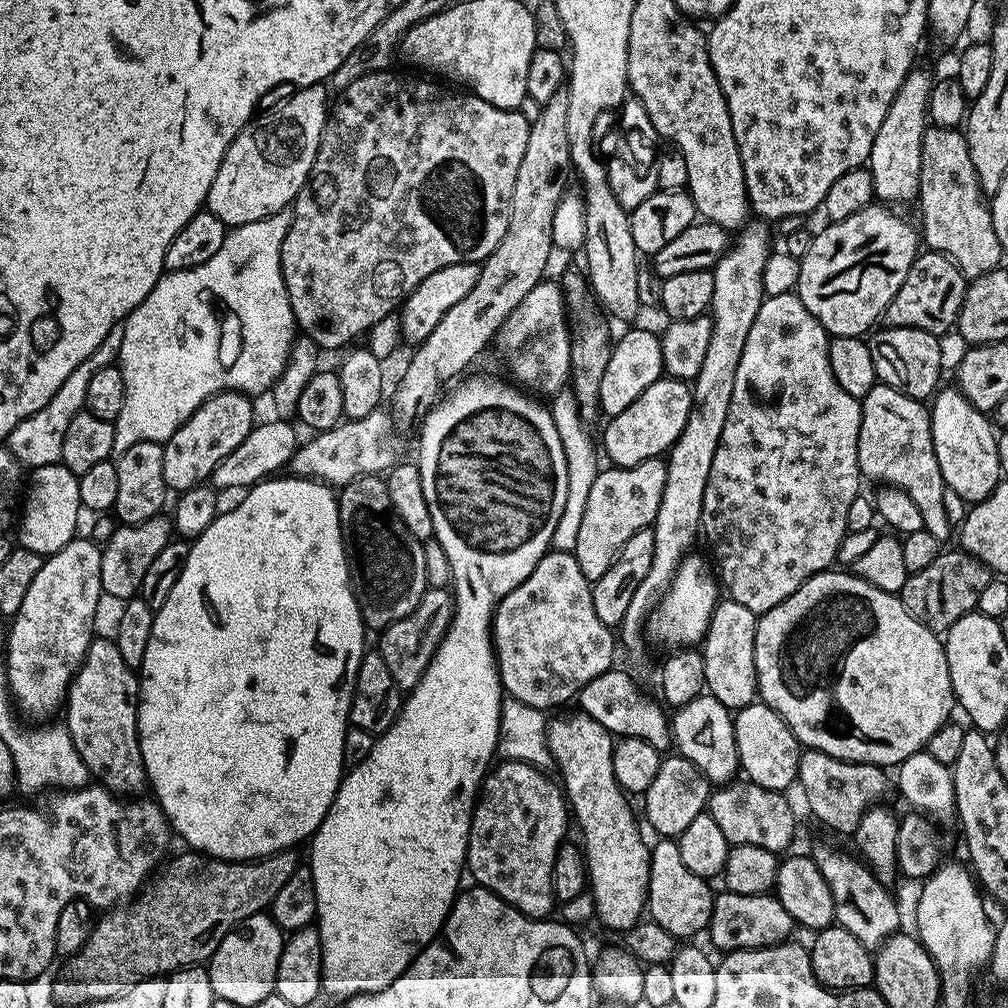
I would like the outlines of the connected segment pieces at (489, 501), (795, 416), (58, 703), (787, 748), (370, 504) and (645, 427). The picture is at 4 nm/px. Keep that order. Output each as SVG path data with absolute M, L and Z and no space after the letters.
M476 376L473 380L458 385L448 397L445 395L435 406L429 407L418 428L418 433L420 432L418 463L422 474L422 494L426 494L426 506L430 506L430 518L434 518L432 535L442 546L442 550L446 550L446 558L450 562L452 571L450 591L456 602L456 613L430 666L426 666L420 681L410 689L406 699L401 703L398 718L392 723L390 730L376 736L376 744L370 750L366 762L362 762L356 768L347 769L326 818L318 826L316 833L310 837L310 845L312 844L310 867L312 881L316 887L320 950L324 957L324 977L320 980L320 987L325 997L333 996L338 1002L389 988L403 972L408 971L417 953L436 939L445 920L448 919L448 913L452 911L452 905L458 896L456 887L460 884L460 872L462 876L462 865L468 855L468 831L472 825L472 809L476 806L484 777L489 775L490 765L493 763L492 755L495 757L498 752L500 707L504 705L506 699L504 687L500 685L500 668L496 664L496 650L492 643L492 618L502 598L506 598L510 590L526 582L534 566L538 566L541 558L550 551L554 529L558 527L558 518L562 518L562 510L566 510L568 471L566 470L566 454L562 450L562 438L558 438L558 426L554 426L551 411L545 405L543 408L539 404L541 403L539 399L533 398L527 391L511 383L508 384L503 384L500 380L487 380L484 376Z
M795 291L764 299L758 314L754 318L754 326L750 326L750 338L746 338L746 346L742 350L742 358L738 362L738 374L734 378L734 394L730 402L730 414L726 414L726 426L722 426L722 438L718 442L718 450L714 450L714 462L710 466L710 478L706 482L706 494L702 498L702 518L700 527L703 539L708 539L712 547L711 559L718 573L719 583L723 591L734 602L746 606L746 610L763 614L774 610L778 602L786 602L802 582L806 582L814 574L827 572L837 563L836 547L848 532L846 514L850 511L850 502L861 495L862 477L858 467L858 434L860 433L860 401L855 400L834 378L830 370L828 357L828 331L802 306L799 295Z
M75 537L60 551L49 555L43 566L38 570L37 577L30 582L26 592L25 601L16 617L11 621L8 634L8 689L12 692L15 707L21 713L33 716L33 721L44 722L47 716L52 716L56 711L61 711L65 703L68 687L76 676L88 647L94 639L94 622L100 598L102 599L101 586L101 558L103 549L89 537Z
M753 702L735 713L734 742L738 742L740 772L748 775L745 777L751 783L775 792L784 792L791 784L793 787L797 783L802 755L801 742L770 705Z
M379 475L359 476L354 482L343 485L338 492L338 523L342 526L342 538L344 539L344 554L348 566L348 573L352 576L352 590L354 603L360 608L360 618L365 625L368 624L375 630L389 628L398 618L406 618L414 606L422 598L427 590L428 579L426 578L426 554L424 545L406 525L402 518L390 506L390 490L387 479Z
M662 378L658 382L654 382L654 386L646 386L646 390L642 390L642 394L638 394L638 398L634 398L634 402L630 402L630 406L626 406L626 410L622 410L622 414L613 416L607 421L608 425L604 428L604 448L602 444L603 455L605 452L612 459L609 461L617 468L629 468L638 462L663 457L678 438L678 434L682 434L682 426L686 426L691 409L692 390L685 381Z

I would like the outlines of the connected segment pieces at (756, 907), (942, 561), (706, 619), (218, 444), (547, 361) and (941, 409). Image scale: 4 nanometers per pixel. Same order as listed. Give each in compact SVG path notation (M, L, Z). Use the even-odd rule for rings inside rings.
M727 890L721 891L712 901L712 921L708 923L706 936L712 939L716 948L721 948L721 953L740 952L743 948L769 948L772 944L783 944L794 929L794 921L790 914L781 906L775 895L762 896L736 896Z
M963 550L955 551L941 551L940 556L934 558L934 562L930 562L930 566L926 566L926 570L908 574L905 578L905 585L898 593L900 601L904 603L908 613L915 620L927 624L928 629L937 634L947 633L948 628L954 626L954 622L958 622L958 618L977 611L978 597L982 595L982 589L990 586L990 582L994 578L992 569L986 567L976 556L971 556L969 552Z
M692 552L685 556L667 594L648 618L647 637L651 641L653 639L660 644L665 644L668 650L691 648L701 643L720 598L720 588L709 561L706 558L705 561L697 554Z
M219 392L210 397L174 434L163 441L162 447L162 478L166 486L173 493L179 494L195 484L205 483L211 477L212 471L232 453L237 446L242 446L242 438L250 434L250 430L257 423L258 417L252 409L251 395L242 392Z
M551 278L536 284L534 290L530 290L523 302L505 318L504 325L496 334L494 348L504 355L504 364L513 376L511 379L521 389L546 398L565 391L569 383L572 330L563 287Z
M955 386L941 387L931 397L930 411L934 454L938 458L938 470L942 470L945 489L958 494L965 502L985 500L1002 479L998 462L998 432L993 421L979 412Z

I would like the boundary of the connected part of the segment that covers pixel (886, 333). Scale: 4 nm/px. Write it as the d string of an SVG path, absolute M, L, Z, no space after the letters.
M881 327L881 332L873 331L872 340L867 341L870 358L874 358L876 379L888 384L902 394L924 402L941 387L940 367L944 364L944 352L940 349L941 337L917 328Z

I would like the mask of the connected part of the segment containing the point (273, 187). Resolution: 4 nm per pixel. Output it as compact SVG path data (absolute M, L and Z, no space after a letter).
M305 84L297 87L285 104L269 112L261 111L249 120L234 142L230 142L218 174L210 182L207 211L214 213L225 226L258 222L270 214L285 211L308 183L312 172L330 111L327 91L324 84Z

